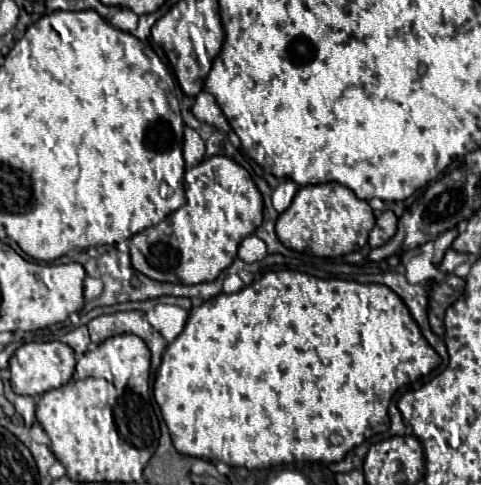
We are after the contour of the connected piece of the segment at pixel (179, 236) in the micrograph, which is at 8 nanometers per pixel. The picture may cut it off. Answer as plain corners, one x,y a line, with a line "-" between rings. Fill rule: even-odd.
222,155
208,157
196,167
190,167
184,177
184,189
188,199
180,209
166,217
162,223
148,227
132,237
130,241
132,265
140,273
156,281
186,283
186,285
214,281
224,269
232,265
240,241
252,235
262,225
262,195
256,189
254,181
250,179
248,171

